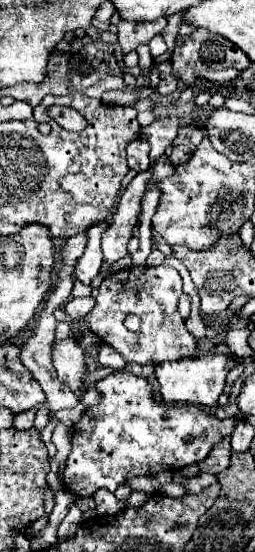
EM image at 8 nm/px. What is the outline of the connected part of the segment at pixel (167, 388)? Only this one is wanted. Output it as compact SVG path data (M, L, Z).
M205 354L199 358L183 358L179 362L163 362L157 364L155 376L161 386L161 396L165 402L193 402L203 406L215 406L217 398L223 394L225 378L231 368L235 368L239 360L231 354Z

